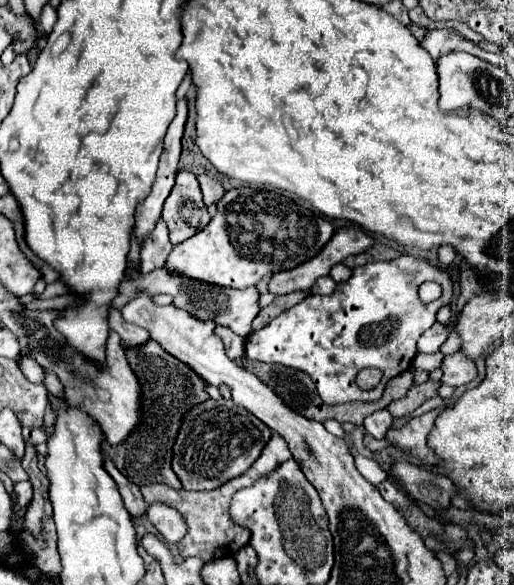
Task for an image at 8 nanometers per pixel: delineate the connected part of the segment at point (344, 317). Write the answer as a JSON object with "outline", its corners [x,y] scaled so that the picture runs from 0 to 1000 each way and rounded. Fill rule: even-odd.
{"outline":[[[782,436],[751,450],[712,450],[693,456],[677,480],[658,484],[646,504],[599,504],[525,556],[490,566],[479,576],[479,610],[595,634],[634,692],[732,685],[767,641],[798,631],[813,576],[848,552],[852,528],[875,521],[879,504],[879,474],[833,443]],[[825,480],[860,487],[864,497],[852,515],[829,521],[813,511],[813,491]],[[704,627],[735,627],[743,634],[743,651],[732,665],[704,668],[689,655]]]}

